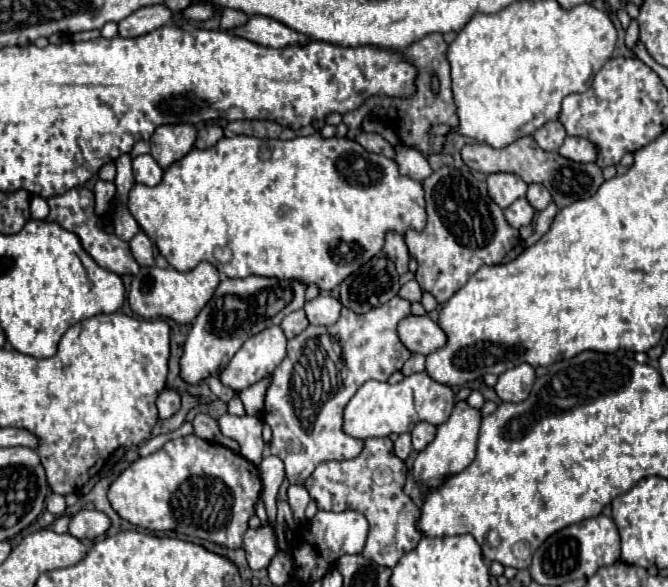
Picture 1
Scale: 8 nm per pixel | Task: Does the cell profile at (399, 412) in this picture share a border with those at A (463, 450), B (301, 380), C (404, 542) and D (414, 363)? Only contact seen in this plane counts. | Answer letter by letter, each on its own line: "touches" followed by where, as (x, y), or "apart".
A: touches (448, 418)
B: touches (349, 401)
C: touches (376, 436)
D: touches (415, 373)

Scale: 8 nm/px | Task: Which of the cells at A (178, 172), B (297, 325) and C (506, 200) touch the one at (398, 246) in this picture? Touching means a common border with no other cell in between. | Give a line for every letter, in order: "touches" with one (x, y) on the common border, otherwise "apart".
A: touches (389, 231)
B: apart
C: apart

